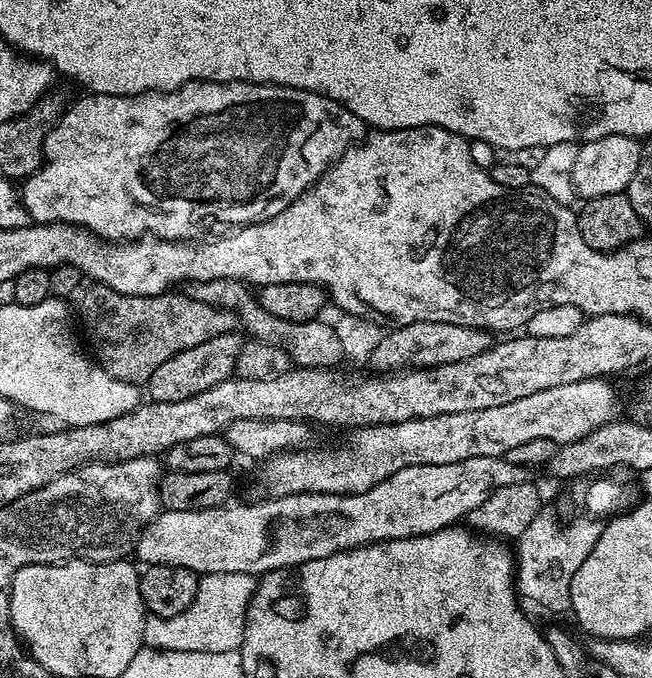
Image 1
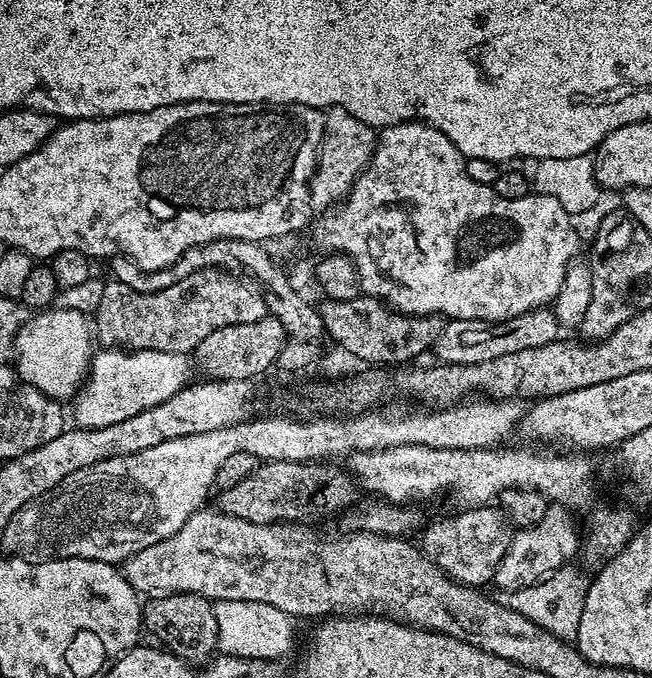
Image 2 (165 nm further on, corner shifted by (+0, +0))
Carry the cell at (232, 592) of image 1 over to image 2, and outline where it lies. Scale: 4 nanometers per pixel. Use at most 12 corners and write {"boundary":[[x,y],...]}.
{"boundary":[[218,600],[225,656],[279,661],[297,621],[266,602]]}

